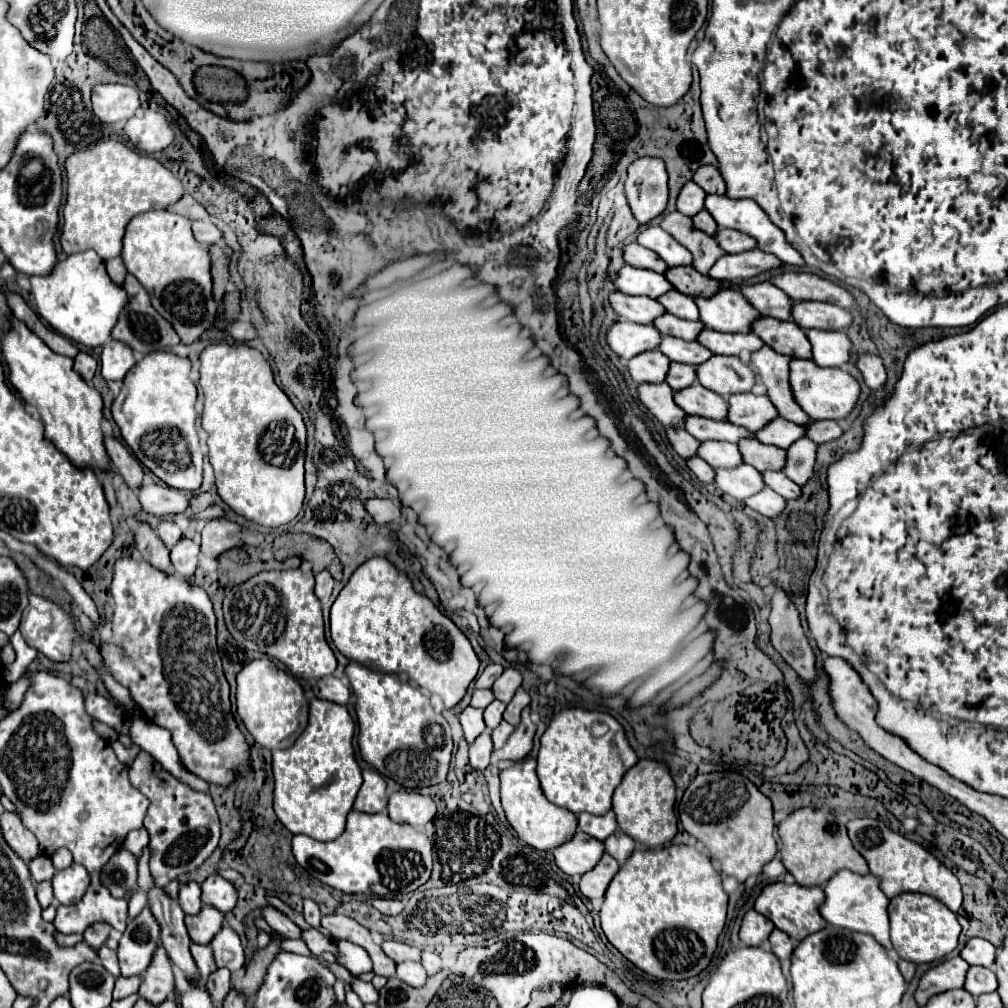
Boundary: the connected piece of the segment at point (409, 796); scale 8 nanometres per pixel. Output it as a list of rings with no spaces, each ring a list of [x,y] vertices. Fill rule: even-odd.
[[[397,791],[389,795],[387,813],[395,823],[425,827],[435,817],[435,811],[437,807],[431,797],[423,797],[413,791]]]

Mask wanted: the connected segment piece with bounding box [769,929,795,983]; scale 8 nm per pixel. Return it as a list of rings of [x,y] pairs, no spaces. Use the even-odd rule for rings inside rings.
[[[779,929],[773,931],[773,935],[769,937],[769,943],[771,943],[771,951],[779,957],[782,972],[788,981],[791,983],[790,967],[791,967],[791,956],[793,949],[795,949],[795,943],[791,941],[791,937]]]

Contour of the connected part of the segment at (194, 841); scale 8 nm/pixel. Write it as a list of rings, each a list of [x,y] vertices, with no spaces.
[[[139,751],[135,761],[129,765],[129,779],[131,779],[131,785],[135,789],[139,789],[151,801],[147,815],[145,815],[145,829],[149,833],[149,851],[151,851],[151,857],[149,857],[151,877],[157,879],[163,875],[171,881],[183,873],[197,869],[215,851],[215,847],[219,843],[219,835],[221,835],[219,833],[219,817],[217,817],[217,811],[215,811],[211,797],[207,793],[191,789],[189,785],[185,785],[183,781],[173,777],[169,771],[163,769],[163,765],[159,761],[155,761],[145,751]]]

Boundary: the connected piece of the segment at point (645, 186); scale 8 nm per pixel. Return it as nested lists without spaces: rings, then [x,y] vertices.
[[[641,157],[629,165],[625,195],[635,219],[643,225],[667,205],[667,171],[657,157]]]

